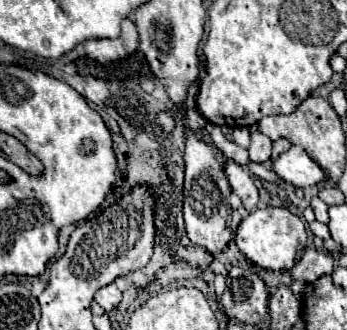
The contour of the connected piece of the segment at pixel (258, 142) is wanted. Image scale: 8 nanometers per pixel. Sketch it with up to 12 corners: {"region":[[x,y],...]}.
{"region":[[260,131],[252,133],[250,161],[270,159],[272,141]]}

